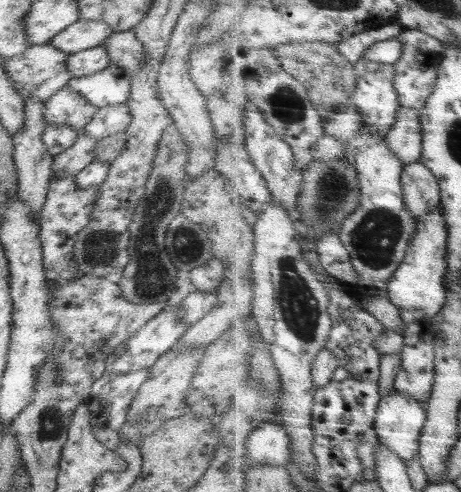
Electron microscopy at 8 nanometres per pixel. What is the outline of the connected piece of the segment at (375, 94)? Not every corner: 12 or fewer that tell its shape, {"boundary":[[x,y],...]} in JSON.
{"boundary":[[363,58],[351,104],[388,136],[403,108],[395,64]]}

